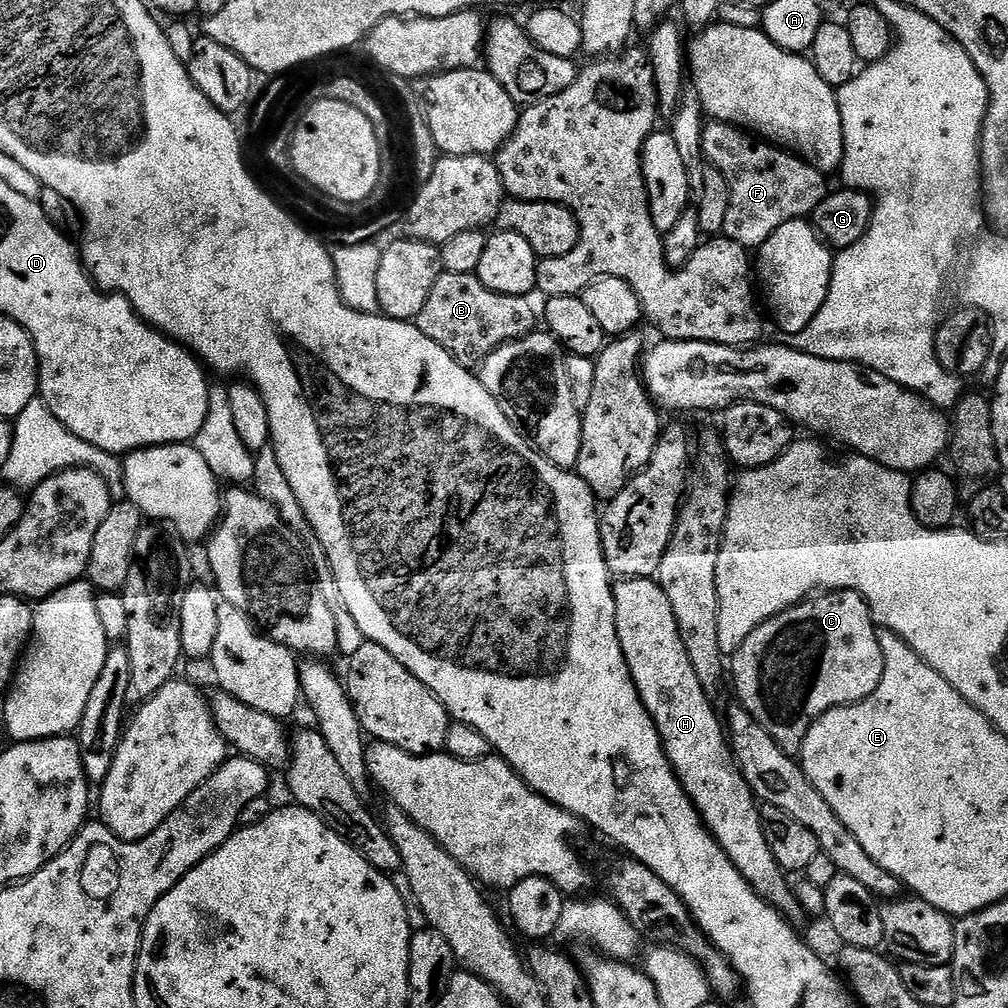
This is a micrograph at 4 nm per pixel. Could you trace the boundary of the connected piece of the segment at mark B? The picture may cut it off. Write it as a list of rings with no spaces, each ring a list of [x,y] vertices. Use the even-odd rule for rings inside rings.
[[[441,271],[434,282],[434,290],[430,290],[430,298],[426,298],[426,306],[422,306],[422,314],[416,316],[414,323],[418,330],[422,330],[422,334],[426,334],[426,338],[430,338],[430,342],[438,342],[438,346],[442,346],[442,350],[446,350],[446,354],[454,357],[463,368],[476,370],[494,350],[537,331],[538,312],[532,309],[530,301],[528,296],[498,294],[490,290],[490,286],[482,286],[475,272],[454,274]]]

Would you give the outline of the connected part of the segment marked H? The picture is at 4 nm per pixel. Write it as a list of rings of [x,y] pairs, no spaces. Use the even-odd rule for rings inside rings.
[[[652,578],[617,579],[612,593],[616,603],[616,633],[618,642],[622,646],[622,654],[628,663],[640,701],[646,706],[650,718],[656,723],[666,758],[672,769],[676,771],[676,777],[684,787],[685,794],[691,798],[692,805],[700,811],[705,828],[722,846],[730,862],[734,862],[738,874],[742,874],[742,878],[746,878],[746,882],[750,882],[752,889],[770,906],[784,913],[789,920],[799,921],[798,918],[801,919],[802,913],[793,885],[791,883],[788,885],[789,877],[784,869],[778,866],[770,846],[766,846],[766,834],[762,834],[758,801],[752,794],[752,787],[746,782],[740,767],[735,762],[721,713],[719,716],[715,706],[712,705],[713,697],[704,689],[702,682],[698,682],[698,674],[694,674],[690,654],[686,654],[686,646],[682,646],[682,634],[674,618],[674,606],[670,606],[670,598],[666,598],[659,583]]]

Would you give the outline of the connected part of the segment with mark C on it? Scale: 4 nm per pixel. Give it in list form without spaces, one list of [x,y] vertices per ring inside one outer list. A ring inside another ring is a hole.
[[[856,592],[816,594],[793,608],[762,622],[745,638],[730,660],[730,680],[736,683],[736,696],[742,707],[782,746],[790,757],[799,757],[812,723],[831,708],[861,704],[882,682],[884,655],[880,632],[872,620],[868,604]]]

